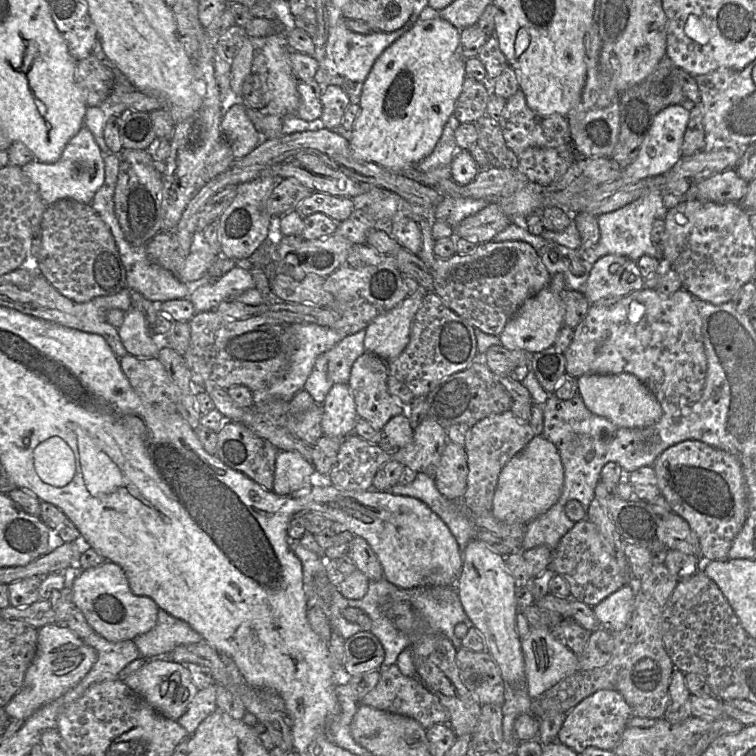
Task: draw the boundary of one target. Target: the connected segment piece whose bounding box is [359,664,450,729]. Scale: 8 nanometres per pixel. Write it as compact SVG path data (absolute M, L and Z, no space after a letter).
M397 664L382 667L377 685L359 703L360 705L367 705L390 713L411 717L425 729L434 724L449 724L450 721L450 714L440 699L428 690L417 676L408 677L403 675Z

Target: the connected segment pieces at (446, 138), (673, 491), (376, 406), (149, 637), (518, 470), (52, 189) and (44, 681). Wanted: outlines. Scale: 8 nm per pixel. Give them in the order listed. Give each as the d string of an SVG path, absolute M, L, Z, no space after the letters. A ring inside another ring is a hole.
M452 114L448 118L434 150L415 167L422 172L428 172L440 166L450 165L454 154L459 149L455 140L455 130L459 125L460 122Z
M686 440L675 444L665 451L663 451L653 463L653 469L656 474L657 484L660 490L660 494L667 500L671 507L671 511L680 517L682 517L690 526L692 531L697 535L700 547L701 547L701 554L704 561L714 561L714 560L725 560L728 559L728 553L732 545L733 539L742 529L744 522L747 516L747 495L746 495L746 486L742 474L741 464L738 459L723 450L714 448L709 446L701 441L698 440Z
M365 352L352 365L348 386L352 392L358 419L367 420L375 429L383 430L393 417L405 414L408 410L388 392L388 364L376 354Z
M159 608L156 625L148 632L133 639L144 657L170 653L182 644L203 641L202 636L187 622Z
M535 435L525 448L510 459L502 468L495 489L492 513L505 523L528 524L537 516L549 510L558 500L564 483L564 468L556 446L542 435Z
M83 126L67 143L57 162L43 163L33 160L23 165L21 169L38 187L39 194L46 205L62 199L90 204L105 179L103 157L104 154L94 136L86 126Z
M50 623L38 629L36 654L28 667L20 690L6 705L10 719L28 719L43 705L52 702L76 686L98 658L96 650L84 643L65 624Z

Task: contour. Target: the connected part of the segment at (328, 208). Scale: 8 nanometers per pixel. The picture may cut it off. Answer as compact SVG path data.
M312 192L295 209L302 217L314 213L323 213L336 222L347 219L355 210L354 202L349 197L334 196L323 192Z

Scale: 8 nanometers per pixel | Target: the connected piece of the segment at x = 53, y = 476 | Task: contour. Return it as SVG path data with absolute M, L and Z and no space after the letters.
M54 436L34 450L34 468L39 478L54 487L68 485L75 475L75 459L71 448Z

